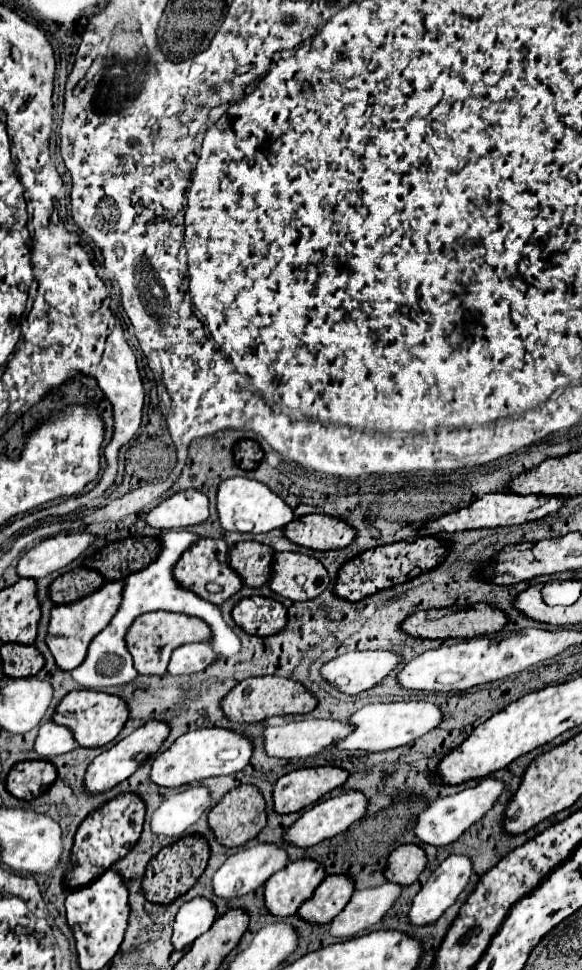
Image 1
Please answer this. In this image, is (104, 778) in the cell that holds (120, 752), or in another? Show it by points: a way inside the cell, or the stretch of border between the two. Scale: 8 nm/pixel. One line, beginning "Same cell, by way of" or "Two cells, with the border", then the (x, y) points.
Same cell, by way of (109, 763)

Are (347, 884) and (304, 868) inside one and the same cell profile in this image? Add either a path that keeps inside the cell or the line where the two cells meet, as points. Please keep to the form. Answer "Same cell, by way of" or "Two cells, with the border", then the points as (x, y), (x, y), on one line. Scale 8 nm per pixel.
Two cells, with the border (297, 914), (299, 907), (313, 896), (315, 889), (323, 882), (326, 876)

